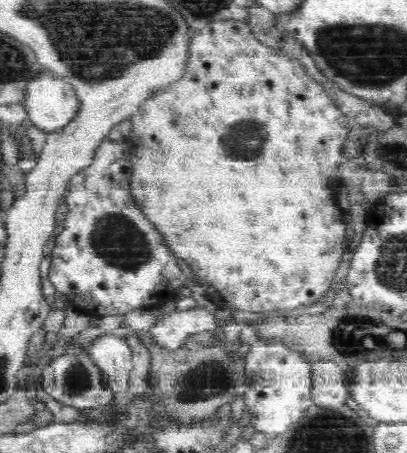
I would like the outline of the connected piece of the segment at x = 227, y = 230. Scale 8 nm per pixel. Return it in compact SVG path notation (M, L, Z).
M221 19L213 20L213 22L207 22L203 28L198 29L194 36L188 39L187 44L187 58L183 75L173 82L169 82L167 86L159 88L159 90L153 90L137 108L137 112L131 114L129 120L132 122L132 132L127 137L129 148L131 149L131 162L133 163L133 176L132 176L132 197L133 200L145 210L145 214L149 215L151 222L159 228L159 230L165 235L169 248L174 254L185 260L185 262L191 266L191 270L194 273L196 283L202 285L205 292L211 294L211 296L221 296L225 300L229 301L229 306L235 309L242 309L245 312L261 312L270 313L273 310L277 312L287 312L287 310L295 310L295 308L308 308L310 304L315 304L319 300L325 298L325 292L331 288L335 276L337 276L337 268L341 266L341 260L343 260L343 254L345 254L345 246L347 246L347 236L345 236L345 226L343 226L343 216L341 216L341 209L335 200L335 193L337 186L334 182L334 167L341 162L348 160L344 155L344 143L349 134L348 118L341 113L341 110L335 105L335 101L325 93L322 85L314 79L307 76L304 67L300 64L299 60L290 58L285 50L275 47L273 42L270 44L259 41L251 26L247 23L247 20L241 19Z

